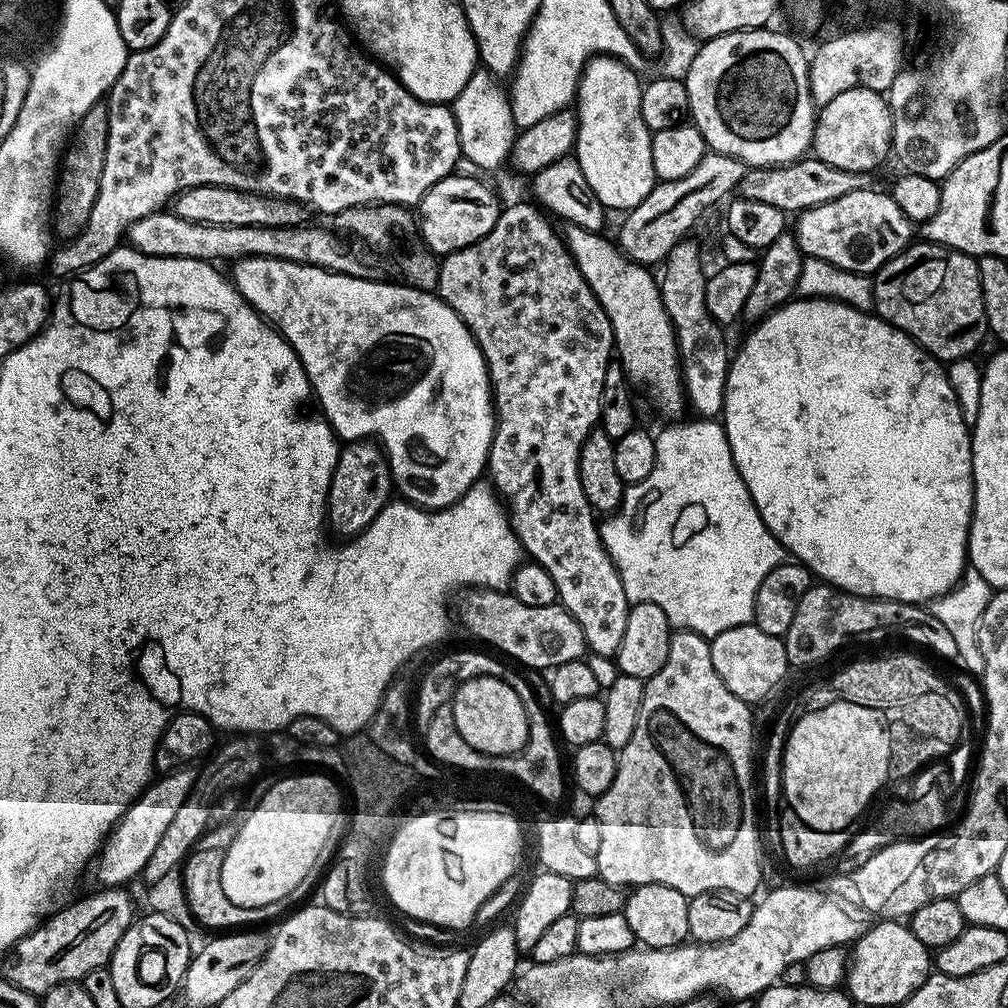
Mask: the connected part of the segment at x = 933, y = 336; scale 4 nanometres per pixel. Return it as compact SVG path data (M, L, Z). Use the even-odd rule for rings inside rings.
M913 242L908 245L907 248L904 249L903 252L900 252L893 258L890 262L886 262L882 265L881 268L876 271L874 274L874 279L872 281L872 289L874 290L874 312L875 315L882 317L885 322L888 324L892 324L897 328L898 331L906 333L906 335L911 338L911 340L916 341L917 344L920 345L921 348L924 348L931 354L931 356L935 356L937 360L941 362L951 362L953 360L957 360L958 358L962 358L963 356L972 356L975 353L975 348L979 346L980 343L983 342L984 336L986 340L986 333L988 332L988 323L986 322L986 314L984 313L984 303L982 302L982 286L980 285L980 279L978 278L978 266L976 265L976 260L971 256L967 256L964 252L959 252L958 250L954 250L953 248L945 248L942 244L933 244L931 242Z

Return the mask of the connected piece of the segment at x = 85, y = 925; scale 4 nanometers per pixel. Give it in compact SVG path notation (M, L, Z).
M104 886L99 890L74 901L61 912L53 911L39 928L13 946L6 957L6 976L14 986L40 998L59 984L83 981L90 970L105 967L111 961L122 934L126 934L137 912L123 887Z

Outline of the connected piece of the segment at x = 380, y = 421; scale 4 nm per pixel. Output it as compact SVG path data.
M247 256L244 260L235 261L231 268L230 279L242 294L242 298L246 298L250 307L273 325L276 331L286 338L294 354L298 354L308 380L312 384L315 403L317 405L320 403L324 407L322 415L333 432L344 442L369 438L379 441L388 458L388 468L392 471L395 491L409 504L433 510L448 508L455 500L462 498L462 494L466 494L469 486L477 483L485 475L492 435L496 433L496 414L492 381L488 379L488 363L485 362L478 342L470 334L462 318L445 300L440 299L436 292L424 292L420 288L413 288L403 282L383 284L380 280L363 280L365 277L360 274L331 272L328 268L261 256Z

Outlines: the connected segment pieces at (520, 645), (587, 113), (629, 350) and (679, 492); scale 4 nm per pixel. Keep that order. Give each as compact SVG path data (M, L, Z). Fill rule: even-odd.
M469 588L461 591L455 600L455 615L456 612L460 615L470 635L485 640L489 649L497 648L492 649L497 653L505 652L500 654L509 661L517 660L512 662L524 668L551 670L562 666L562 662L574 662L585 655L582 626L558 602L550 606L526 606L511 591L495 588Z
M595 55L585 64L576 90L574 155L578 166L582 166L582 174L586 174L586 182L590 182L590 190L598 194L598 202L602 202L608 210L627 210L638 206L638 202L642 202L642 198L646 198L646 194L650 194L650 190L658 183L652 157L653 132L646 126L646 122L642 122L642 79L639 75L641 73L637 69L618 57Z
M565 223L562 235L568 252L574 258L582 278L594 290L602 310L606 310L606 318L612 323L612 338L614 341L614 352L618 362L624 368L629 381L633 385L641 384L646 395L652 399L652 404L664 416L668 418L680 418L686 412L686 397L684 394L684 379L680 373L680 351L676 345L676 331L670 322L670 314L666 314L666 306L662 302L662 294L657 277L651 276L649 269L636 260L624 255L615 243L612 244L600 232L591 232L577 224Z
M696 418L693 424L680 424L684 422L672 422L669 428L664 428L661 432L655 433L656 437L656 461L654 470L642 482L627 485L624 489L624 500L620 504L619 512L611 513L607 517L608 521L600 524L600 537L610 554L610 558L615 562L617 570L622 578L622 590L626 590L626 598L629 605L641 604L642 602L654 602L654 606L662 606L666 618L672 623L673 629L685 628L696 634L706 637L717 636L726 630L734 630L734 626L750 624L756 618L756 595L758 586L762 586L762 578L770 574L779 564L785 563L786 553L774 538L774 534L762 522L762 514L754 506L754 498L746 486L740 471L736 469L736 463L732 457L732 451L728 445L728 439L724 433L724 425L716 418Z

